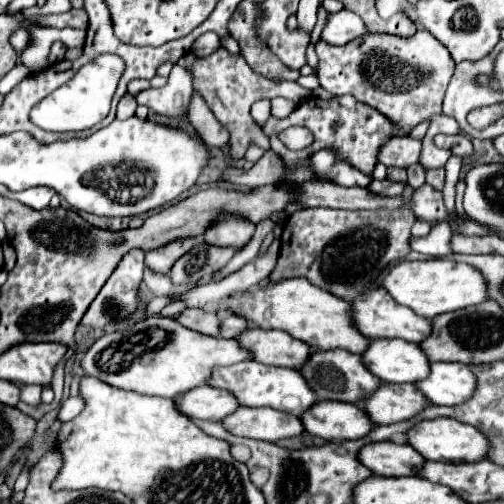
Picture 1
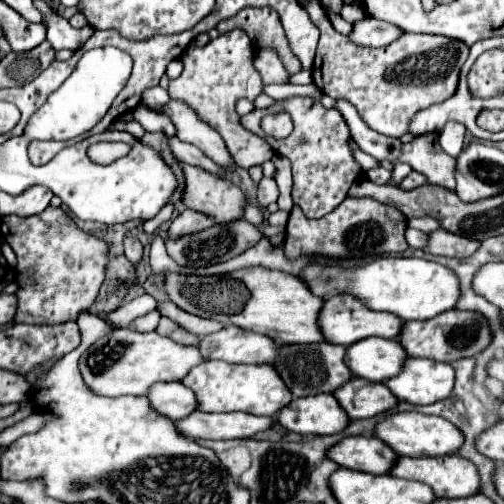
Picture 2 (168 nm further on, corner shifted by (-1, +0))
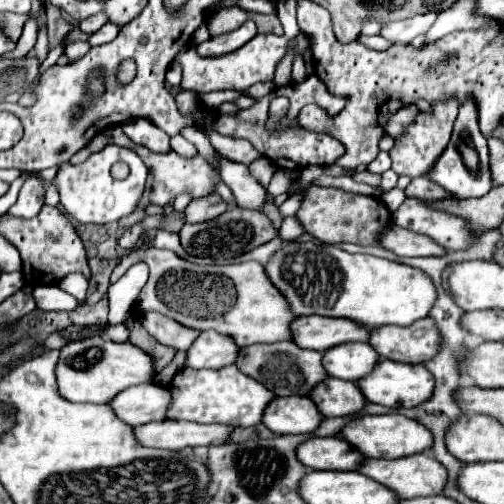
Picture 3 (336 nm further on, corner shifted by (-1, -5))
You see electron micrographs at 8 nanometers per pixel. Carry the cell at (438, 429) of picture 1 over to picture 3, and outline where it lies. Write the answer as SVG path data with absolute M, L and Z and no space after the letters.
M377 414L377 416L357 416L341 428L341 436L353 448L357 448L365 458L403 458L419 454L431 448L431 432L415 420L409 420L401 414Z

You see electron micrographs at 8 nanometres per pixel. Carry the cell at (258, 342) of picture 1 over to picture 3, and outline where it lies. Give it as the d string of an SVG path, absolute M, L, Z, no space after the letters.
M205 330L197 336L193 346L187 350L187 368L223 368L235 364L237 344L233 338L217 334L215 330Z

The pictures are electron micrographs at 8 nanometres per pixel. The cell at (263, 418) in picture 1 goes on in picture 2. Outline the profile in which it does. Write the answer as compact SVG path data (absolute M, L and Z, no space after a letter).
M195 411L175 421L177 429L191 439L249 439L271 429L275 417L253 417L251 413L201 413Z

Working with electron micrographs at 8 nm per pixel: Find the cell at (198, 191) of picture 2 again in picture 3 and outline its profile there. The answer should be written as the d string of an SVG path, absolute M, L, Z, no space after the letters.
M109 126L109 130L103 130L101 134L105 134L109 138L109 144L125 146L125 148L137 152L141 156L141 160L145 162L145 166L149 168L149 172L153 172L153 186L151 186L151 192L149 192L149 204L153 204L153 206L167 206L175 196L179 196L183 192L191 192L193 198L199 198L199 196L205 196L205 194L215 192L213 184L215 184L217 176L215 176L213 168L201 156L195 156L195 158L187 160L187 158L181 158L179 154L175 154L173 150L169 150L165 154L151 152L149 148L137 146L135 142L131 142L125 136L125 132L121 130L121 126Z

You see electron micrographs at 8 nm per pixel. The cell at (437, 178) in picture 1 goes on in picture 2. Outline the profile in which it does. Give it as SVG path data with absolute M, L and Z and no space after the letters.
M425 133L419 135L415 141L405 143L399 161L409 163L415 171L425 175L427 183L455 189L457 161L441 149L437 133Z

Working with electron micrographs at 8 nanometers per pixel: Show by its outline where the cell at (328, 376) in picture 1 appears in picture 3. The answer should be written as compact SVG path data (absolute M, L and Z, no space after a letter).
M275 342L275 344L253 344L243 346L235 360L235 366L249 374L253 380L261 382L267 390L275 392L277 396L291 396L299 394L305 396L315 384L327 378L325 368L321 364L321 352L297 348L293 342Z

